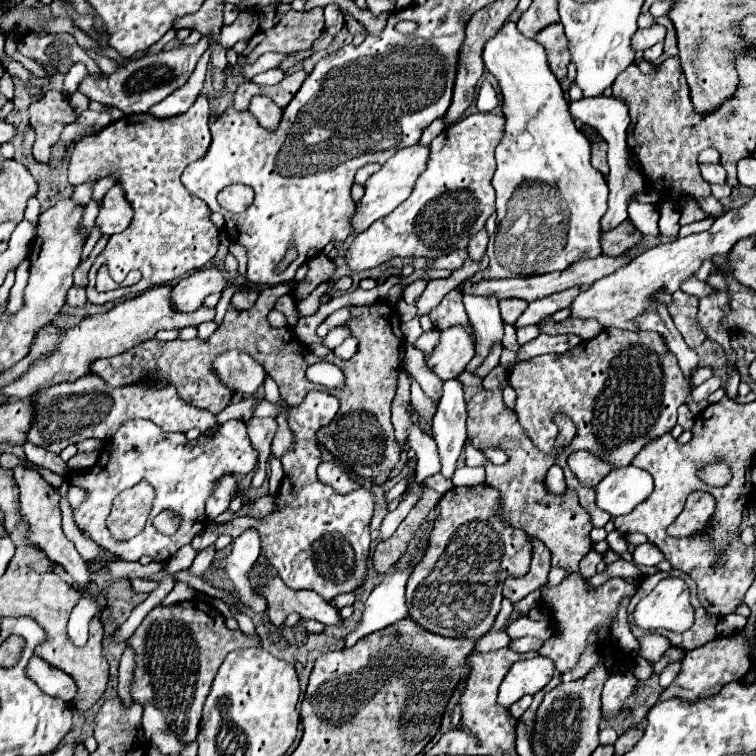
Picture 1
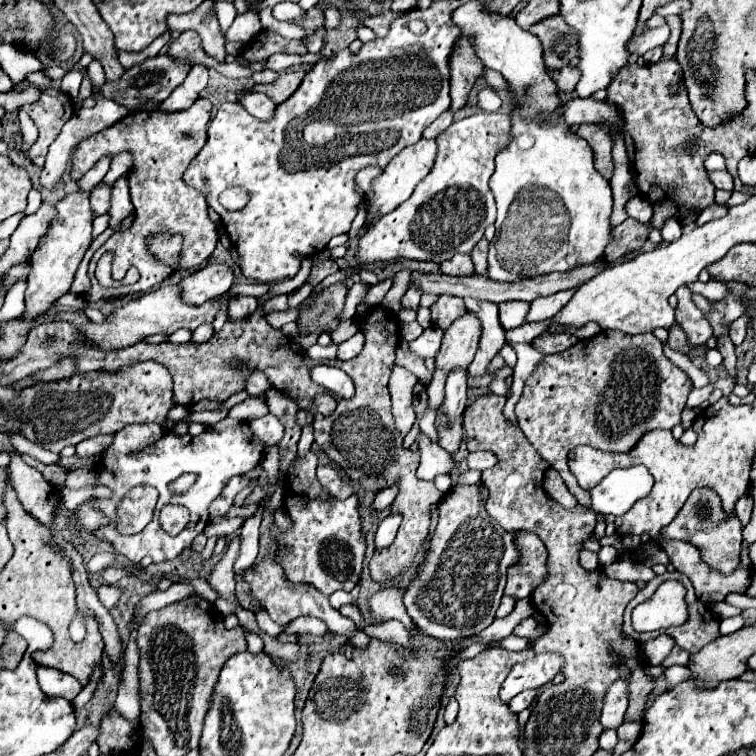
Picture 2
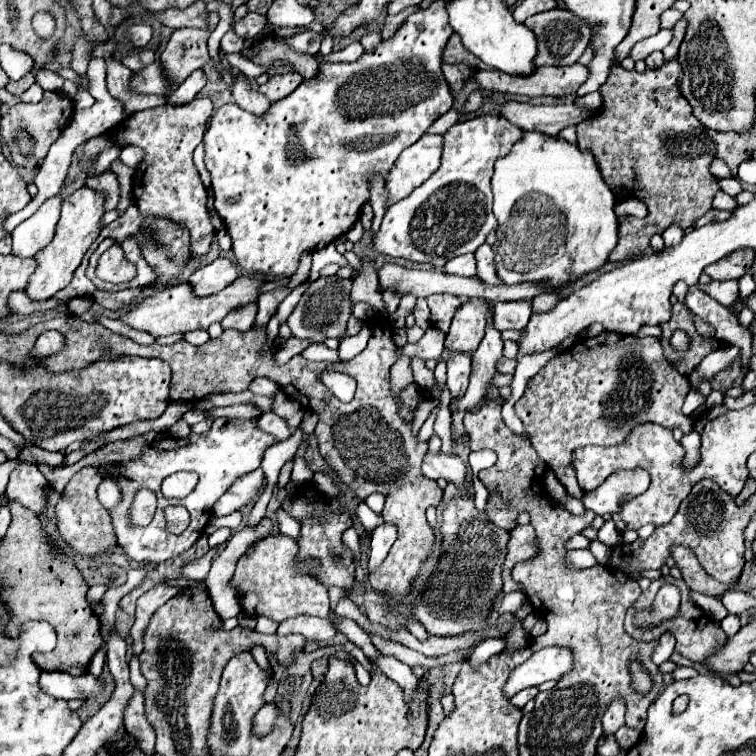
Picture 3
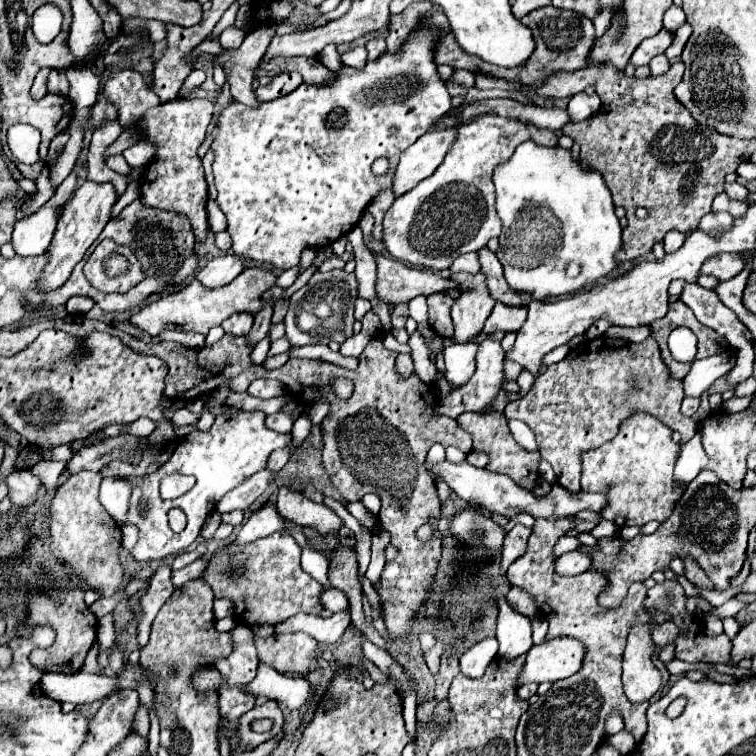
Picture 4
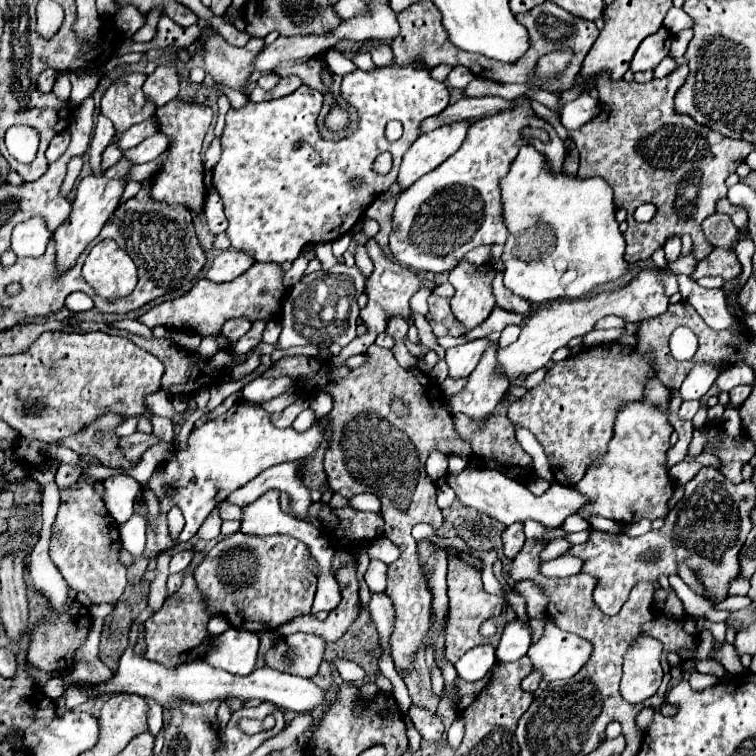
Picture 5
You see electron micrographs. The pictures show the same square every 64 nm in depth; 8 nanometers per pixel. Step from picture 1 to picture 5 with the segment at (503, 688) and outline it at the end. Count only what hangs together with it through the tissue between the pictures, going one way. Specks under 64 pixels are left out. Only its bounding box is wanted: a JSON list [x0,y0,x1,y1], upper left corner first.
[528,616,592,682]

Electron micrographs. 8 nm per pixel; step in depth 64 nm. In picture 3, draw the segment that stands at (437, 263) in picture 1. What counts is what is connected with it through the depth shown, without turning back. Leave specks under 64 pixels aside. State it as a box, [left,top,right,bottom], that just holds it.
[444,254,476,276]

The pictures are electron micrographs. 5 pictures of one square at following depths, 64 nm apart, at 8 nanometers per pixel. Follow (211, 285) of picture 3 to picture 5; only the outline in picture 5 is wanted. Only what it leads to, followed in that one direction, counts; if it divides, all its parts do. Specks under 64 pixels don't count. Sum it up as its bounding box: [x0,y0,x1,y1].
[204,250,254,282]

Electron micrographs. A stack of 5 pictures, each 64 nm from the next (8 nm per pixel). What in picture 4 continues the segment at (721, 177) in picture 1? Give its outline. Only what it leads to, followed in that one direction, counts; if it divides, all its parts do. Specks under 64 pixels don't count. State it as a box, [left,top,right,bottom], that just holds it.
[724,182,750,202]

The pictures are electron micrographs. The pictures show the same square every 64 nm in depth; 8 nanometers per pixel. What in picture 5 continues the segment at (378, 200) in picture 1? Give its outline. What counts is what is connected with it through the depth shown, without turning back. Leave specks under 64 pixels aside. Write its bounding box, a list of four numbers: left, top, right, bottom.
[398,120,470,190]

